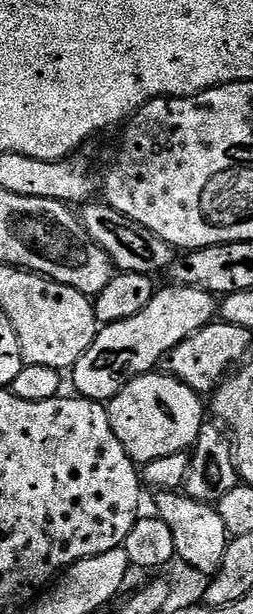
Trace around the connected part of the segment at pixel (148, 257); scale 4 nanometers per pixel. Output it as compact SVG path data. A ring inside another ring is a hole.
M90 200L81 207L80 217L82 227L88 232L88 236L114 261L119 271L128 273L142 273L158 276L158 273L169 271L170 265L176 257L175 247L169 246L156 232L148 232L144 224L136 224L128 216L116 212L116 208L107 206L105 201ZM83 209L83 210L82 210Z

